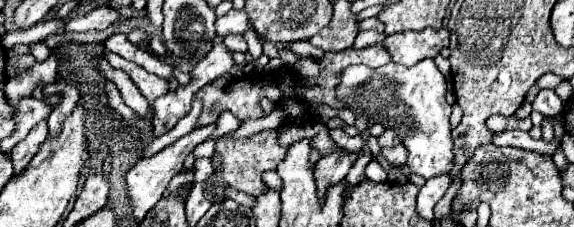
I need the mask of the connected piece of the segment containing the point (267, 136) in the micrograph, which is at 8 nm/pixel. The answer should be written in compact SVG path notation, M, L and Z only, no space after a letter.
M278 129L272 131L260 131L254 133L250 137L242 137L242 139L218 139L216 141L216 149L214 153L220 155L220 167L214 169L212 179L208 179L208 197L212 197L212 203L220 203L224 201L224 185L234 187L238 191L244 191L248 195L258 197L266 187L266 183L262 181L262 173L264 171L274 171L276 165L284 159L286 147L282 147L278 143Z

